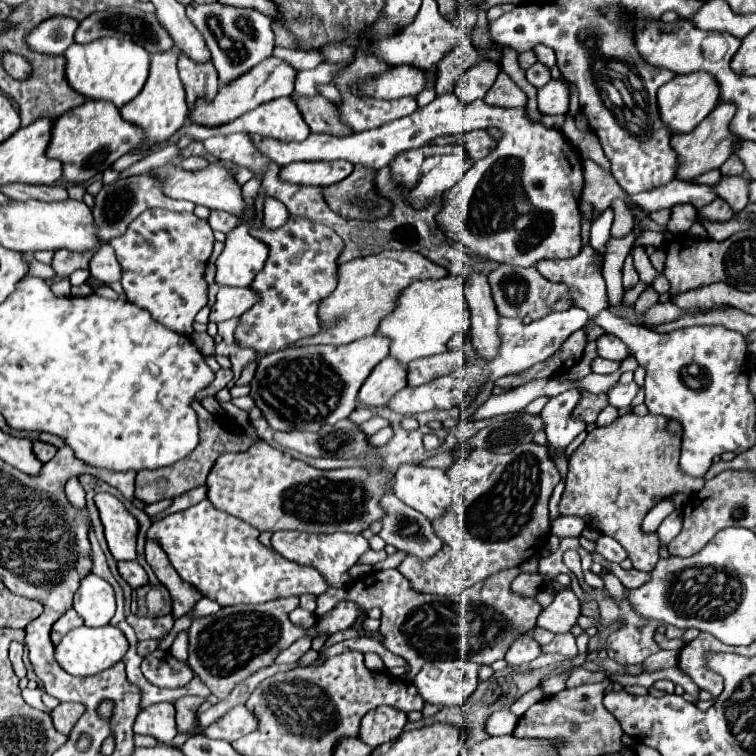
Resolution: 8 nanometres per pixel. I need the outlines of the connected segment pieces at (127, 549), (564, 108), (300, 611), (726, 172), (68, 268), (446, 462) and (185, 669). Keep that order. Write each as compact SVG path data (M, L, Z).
M100 492L94 496L104 524L108 548L116 560L136 560L136 536L138 520L124 508L124 504L108 494Z
M550 80L538 90L538 110L544 114L566 114L570 106L570 82Z
M296 608L294 612L290 612L290 622L294 622L294 626L306 630L316 624L316 616L304 608Z
M730 156L722 166L720 166L720 172L722 172L722 176L740 176L742 172L744 172L744 166L742 166L742 162L738 160L738 156Z
M60 250L54 254L52 258L52 268L56 272L56 276L60 278L68 278L74 270L78 268L88 268L88 262L92 258L92 252L70 252L70 250Z
M443 452L425 460L421 464L427 467L447 469L452 465L452 463L453 458L451 454L449 452Z
M154 650L150 654L150 684L162 688L180 688L186 686L192 676L192 668L174 658L168 650Z

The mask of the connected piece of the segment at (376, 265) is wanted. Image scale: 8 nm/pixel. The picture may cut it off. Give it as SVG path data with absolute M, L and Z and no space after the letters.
M384 250L374 256L350 260L338 268L338 284L330 296L320 300L318 316L322 328L316 336L304 338L292 346L316 346L316 344L350 344L376 332L380 320L392 310L394 298L416 280L440 280L448 272L432 264L428 258L412 250Z

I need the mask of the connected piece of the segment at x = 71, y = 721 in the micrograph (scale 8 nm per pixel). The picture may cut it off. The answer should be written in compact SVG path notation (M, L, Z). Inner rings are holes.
M62 702L58 704L50 716L54 720L54 726L58 732L62 734L68 734L68 730L72 730L72 726L76 724L76 720L84 714L84 704L78 704L78 702Z

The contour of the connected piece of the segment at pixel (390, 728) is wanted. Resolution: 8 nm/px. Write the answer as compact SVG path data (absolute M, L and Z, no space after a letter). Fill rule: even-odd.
M380 706L368 712L360 724L360 740L372 748L390 742L398 738L406 724L406 712L400 712L398 708Z

